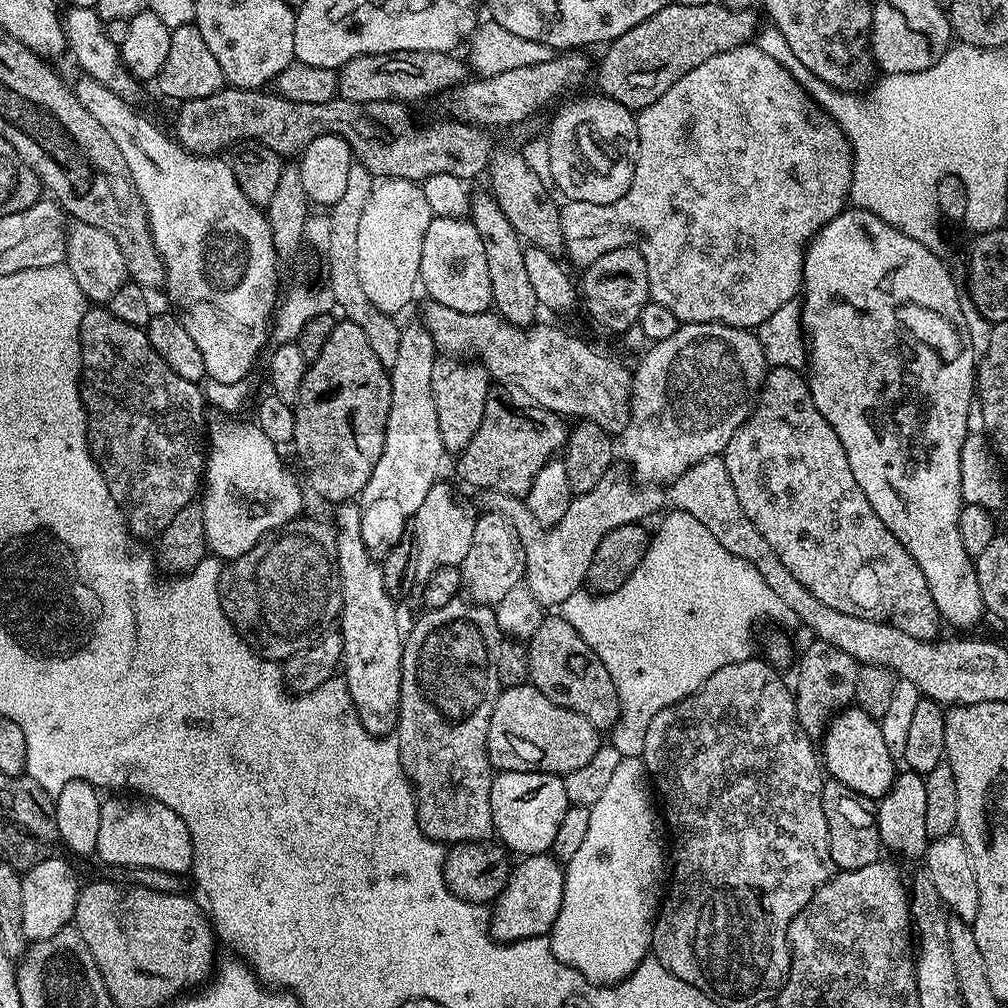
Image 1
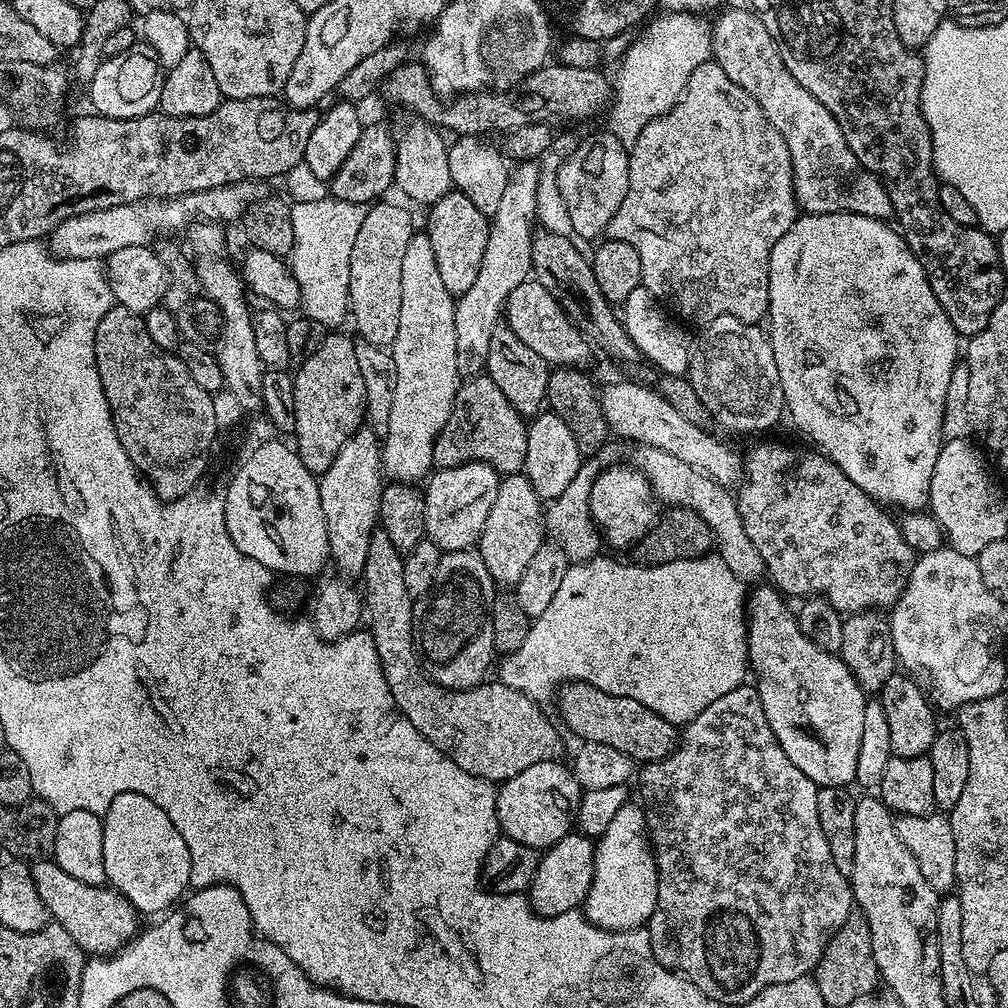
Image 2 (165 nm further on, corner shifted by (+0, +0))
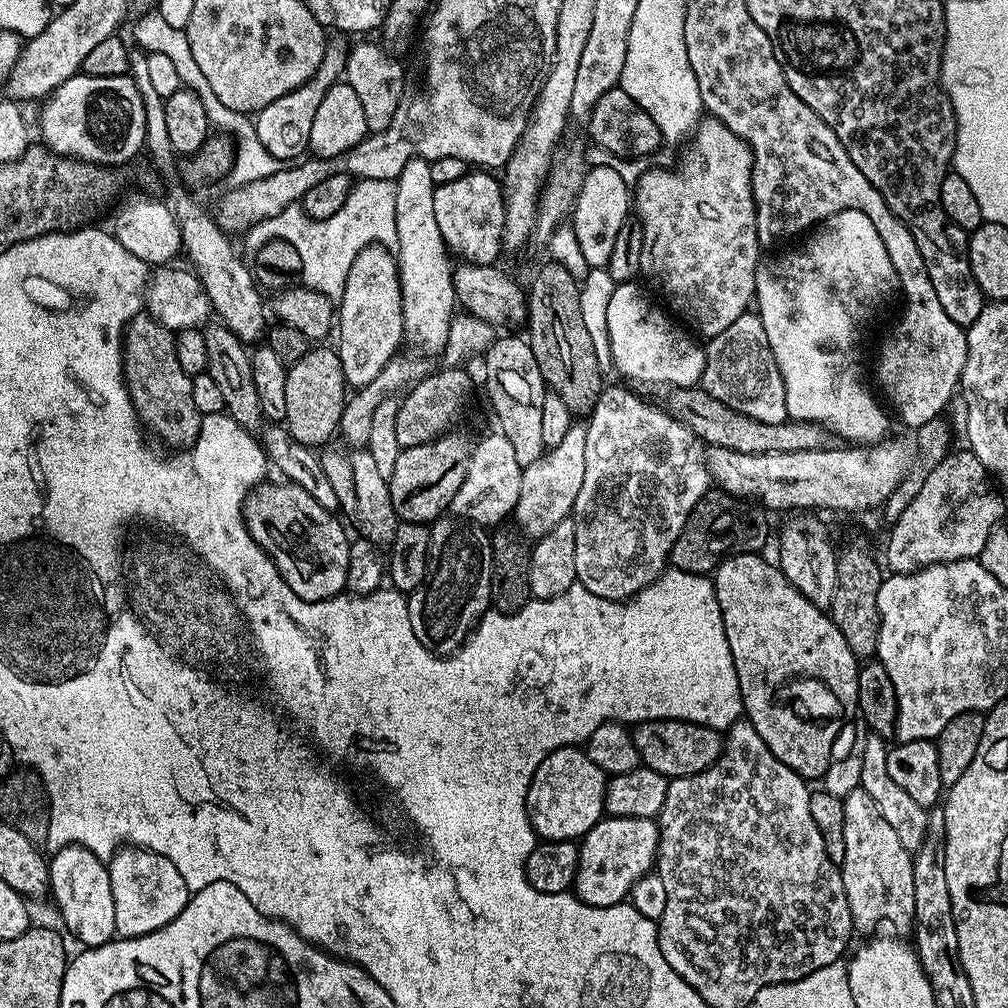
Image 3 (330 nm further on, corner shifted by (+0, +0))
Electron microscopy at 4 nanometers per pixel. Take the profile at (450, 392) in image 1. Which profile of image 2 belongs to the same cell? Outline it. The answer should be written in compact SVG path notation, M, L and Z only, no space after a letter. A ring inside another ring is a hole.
M520 162L515 167L511 169L511 180L506 186L502 202L499 203L496 214L490 220L486 254L482 254L482 270L478 270L478 278L474 278L474 286L470 286L470 290L463 292L456 300L454 310L456 357L458 370L468 378L479 376L485 371L488 355L494 347L495 340L492 339L496 336L496 323L499 320L501 323L508 296L514 290L514 286L522 286L522 282L526 282L532 276L532 238L538 224L536 207L538 206L540 166L536 162Z

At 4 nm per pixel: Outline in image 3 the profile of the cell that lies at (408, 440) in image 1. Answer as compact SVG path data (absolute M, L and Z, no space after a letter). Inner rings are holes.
M421 158L413 159L405 159L402 174L398 174L395 181L397 242L394 255L400 270L404 334L409 345L412 343L424 352L440 354L448 341L450 326L458 308L452 281L454 266L450 261L448 246L442 238L442 230L438 230L438 218L434 218L436 184L430 178L430 163Z

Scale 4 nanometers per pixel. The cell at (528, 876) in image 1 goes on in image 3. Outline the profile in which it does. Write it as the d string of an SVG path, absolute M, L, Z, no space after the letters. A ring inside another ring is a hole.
M605 815L579 841L575 896L590 906L625 903L632 895L632 887L653 871L659 845L660 826L655 819Z

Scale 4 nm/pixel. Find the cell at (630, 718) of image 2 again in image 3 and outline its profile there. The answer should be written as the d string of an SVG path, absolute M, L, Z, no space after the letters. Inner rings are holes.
M647 720L645 724L635 725L631 729L631 734L634 746L640 755L641 765L669 778L698 774L709 768L724 752L724 736L717 729L685 720Z

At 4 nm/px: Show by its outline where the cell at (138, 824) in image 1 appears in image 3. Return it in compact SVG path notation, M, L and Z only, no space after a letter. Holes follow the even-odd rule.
M124 846L107 861L110 890L114 894L116 936L141 936L166 926L188 905L189 891L178 866L149 848Z

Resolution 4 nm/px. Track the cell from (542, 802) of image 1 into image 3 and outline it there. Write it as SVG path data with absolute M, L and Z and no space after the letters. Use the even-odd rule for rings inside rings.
M583 747L559 748L554 750L538 766L528 791L528 817L537 837L541 841L579 841L604 819L604 799L609 777L588 757Z

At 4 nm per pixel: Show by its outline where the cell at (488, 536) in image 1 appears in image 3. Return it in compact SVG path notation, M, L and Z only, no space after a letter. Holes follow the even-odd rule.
M574 422L566 430L566 438L558 446L547 449L538 462L523 465L522 490L518 490L518 502L514 521L525 532L525 537L539 538L550 534L558 522L569 519L572 515L574 498L582 487L582 478L586 475L586 427Z

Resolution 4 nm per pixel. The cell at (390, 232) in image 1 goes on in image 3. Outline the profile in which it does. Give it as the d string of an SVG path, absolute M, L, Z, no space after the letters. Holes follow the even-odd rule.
M369 246L361 250L358 258L354 258L354 266L350 266L350 274L346 274L346 286L338 302L338 336L339 332L338 351L344 379L353 389L374 382L374 378L382 374L382 366L386 366L386 362L390 362L390 358L401 351L400 343L403 345L406 337L400 293L400 270L395 255L387 247Z

